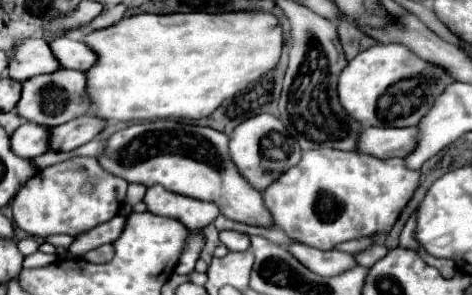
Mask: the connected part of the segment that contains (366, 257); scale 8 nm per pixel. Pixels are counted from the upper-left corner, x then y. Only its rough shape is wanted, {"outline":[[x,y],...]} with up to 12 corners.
{"outline":[[375,244],[355,255],[357,264],[370,268],[388,249]]}

